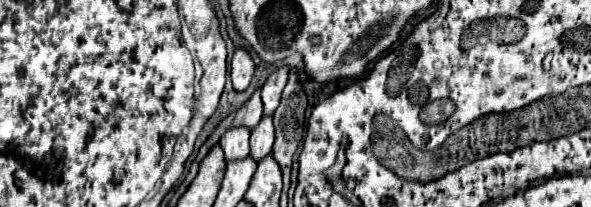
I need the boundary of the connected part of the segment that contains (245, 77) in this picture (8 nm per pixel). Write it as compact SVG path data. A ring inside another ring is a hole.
M237 47L235 55L231 59L231 81L233 81L233 87L237 91L247 89L249 83L251 83L253 71L255 71L255 63L253 63L249 51L245 47Z

